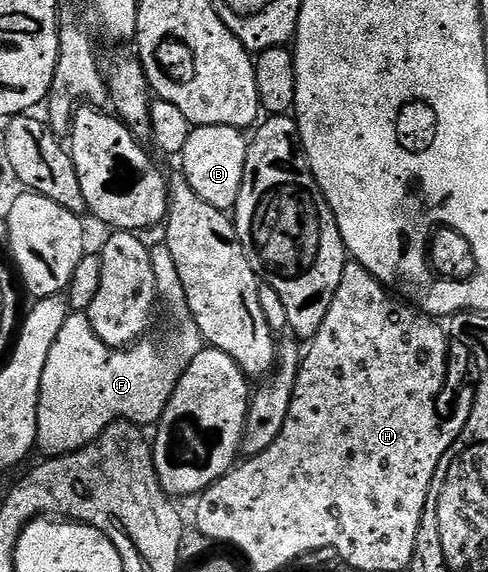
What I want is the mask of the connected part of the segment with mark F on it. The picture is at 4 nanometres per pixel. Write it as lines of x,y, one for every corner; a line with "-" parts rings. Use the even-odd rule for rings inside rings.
72,313
57,333
45,373
41,373
41,389
37,405
37,447
47,457
72,455
87,447
106,427
126,421
147,429
158,424
165,405
175,392
184,369
202,351
205,342
190,317
179,327
175,343
159,343
154,347
140,341
126,349
110,347
93,333
86,314

